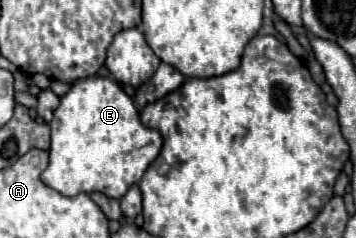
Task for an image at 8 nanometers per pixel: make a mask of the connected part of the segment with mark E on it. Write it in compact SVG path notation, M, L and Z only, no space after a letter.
M94 75L74 81L68 93L60 97L50 129L50 165L42 173L42 181L68 197L100 191L120 199L130 185L142 179L146 167L162 149L162 135L142 125L134 101L118 81L108 77Z

